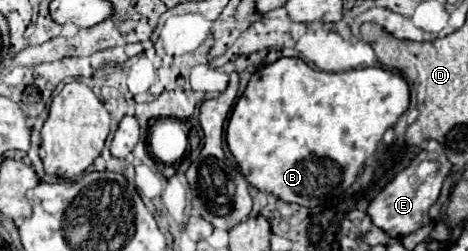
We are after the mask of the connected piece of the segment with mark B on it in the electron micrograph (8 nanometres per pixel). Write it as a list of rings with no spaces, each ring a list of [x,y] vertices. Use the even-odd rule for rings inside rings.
[[[280,57],[274,63],[268,63],[266,67],[258,69],[250,77],[250,81],[246,85],[246,91],[242,93],[242,97],[234,105],[232,117],[230,117],[228,127],[226,127],[225,140],[228,141],[228,149],[232,151],[236,163],[240,165],[242,175],[246,177],[246,181],[252,187],[256,187],[260,191],[266,191],[266,193],[274,193],[278,199],[282,199],[286,203],[298,203],[298,205],[304,205],[304,207],[312,207],[312,201],[314,201],[314,207],[316,207],[324,195],[328,195],[336,189],[338,189],[338,193],[342,193],[342,191],[346,191],[346,187],[350,187],[354,183],[354,179],[358,177],[358,171],[362,169],[364,161],[376,151],[376,145],[382,141],[384,131],[394,127],[398,117],[406,109],[408,109],[408,83],[404,81],[404,77],[400,73],[394,73],[394,71],[382,69],[382,67],[352,69],[352,71],[344,71],[344,73],[326,73],[326,71],[316,71],[316,69],[308,67],[298,57]]]

